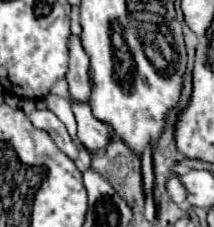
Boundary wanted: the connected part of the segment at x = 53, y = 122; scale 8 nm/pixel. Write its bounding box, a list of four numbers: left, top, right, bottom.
[29,108,77,160]

